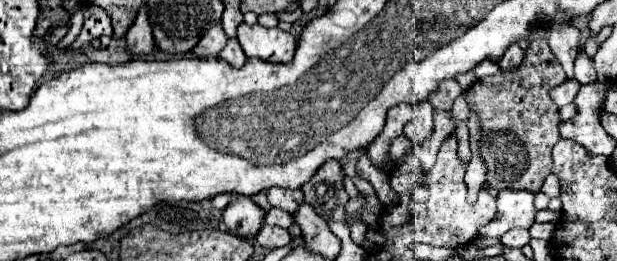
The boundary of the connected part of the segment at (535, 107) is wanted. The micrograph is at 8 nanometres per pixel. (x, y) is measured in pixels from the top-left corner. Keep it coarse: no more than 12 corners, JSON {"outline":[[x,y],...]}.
{"outline":[[534,43],[522,71],[478,79],[488,189],[552,173],[564,69]]}

